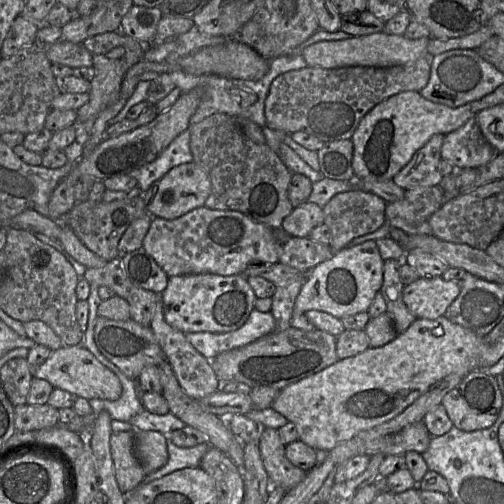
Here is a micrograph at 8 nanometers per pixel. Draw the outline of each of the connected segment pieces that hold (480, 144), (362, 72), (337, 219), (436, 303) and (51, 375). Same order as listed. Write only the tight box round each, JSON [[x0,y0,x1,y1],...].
[[441,117,497,169],[265,57,430,143],[323,190,386,251],[403,277,459,319],[32,345,122,400]]

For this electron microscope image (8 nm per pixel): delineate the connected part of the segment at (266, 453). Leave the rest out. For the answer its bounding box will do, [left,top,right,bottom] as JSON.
[258,427,307,491]

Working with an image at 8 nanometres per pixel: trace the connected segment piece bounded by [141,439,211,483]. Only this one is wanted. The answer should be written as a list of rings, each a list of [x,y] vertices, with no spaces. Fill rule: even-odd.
[[[167,439],[167,463],[160,469],[146,474],[141,483],[149,483],[183,468],[199,467],[210,446],[209,442],[205,442],[193,447],[178,447],[170,439]]]

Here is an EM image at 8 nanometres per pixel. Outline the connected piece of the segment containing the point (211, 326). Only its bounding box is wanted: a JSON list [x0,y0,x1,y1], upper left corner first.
[161,273,257,333]

